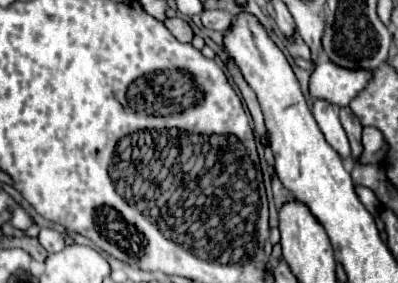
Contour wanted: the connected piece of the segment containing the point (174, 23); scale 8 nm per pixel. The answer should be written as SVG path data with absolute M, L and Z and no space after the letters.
M180 17L166 19L166 21L164 21L164 25L166 25L166 27L168 27L168 31L170 31L178 41L182 41L182 43L190 43L190 41L192 41L192 37L194 37L192 27L190 27L184 19L180 19Z

